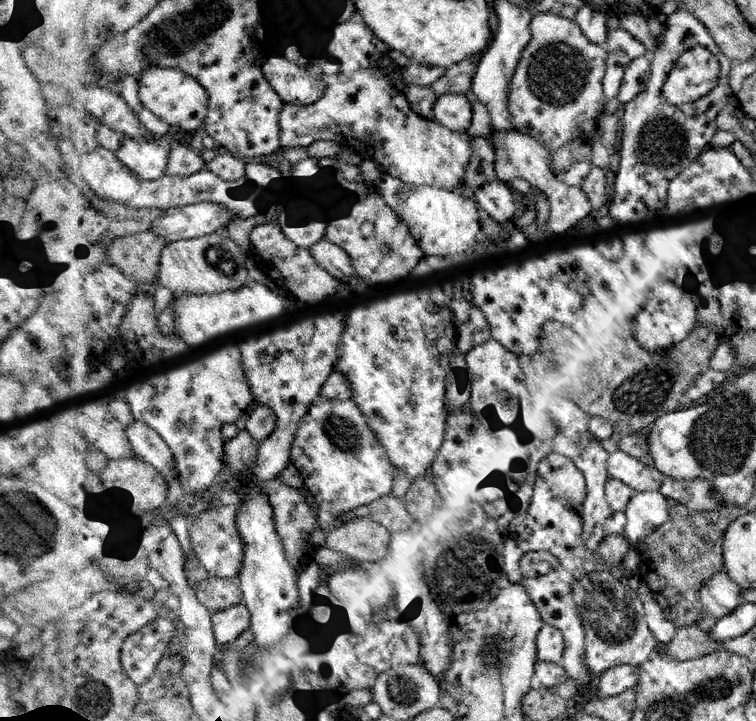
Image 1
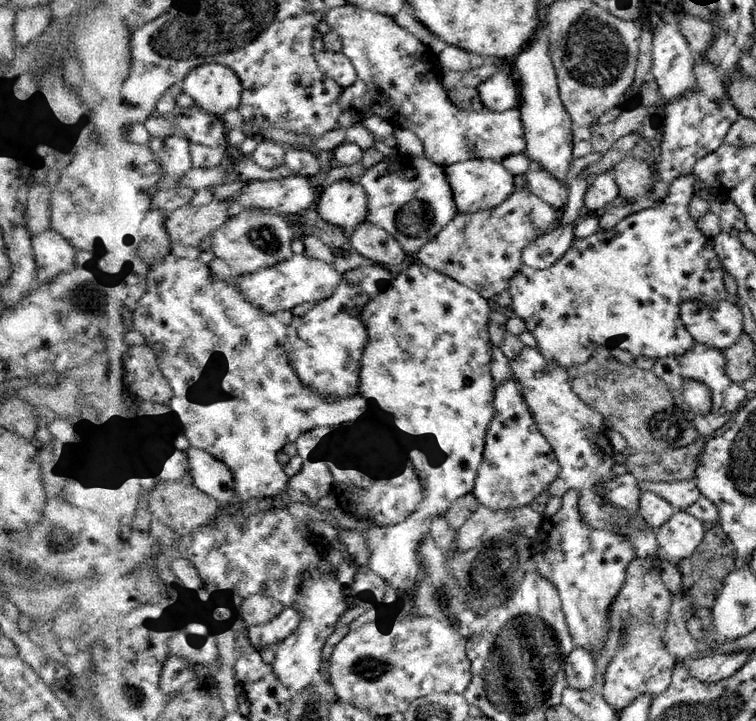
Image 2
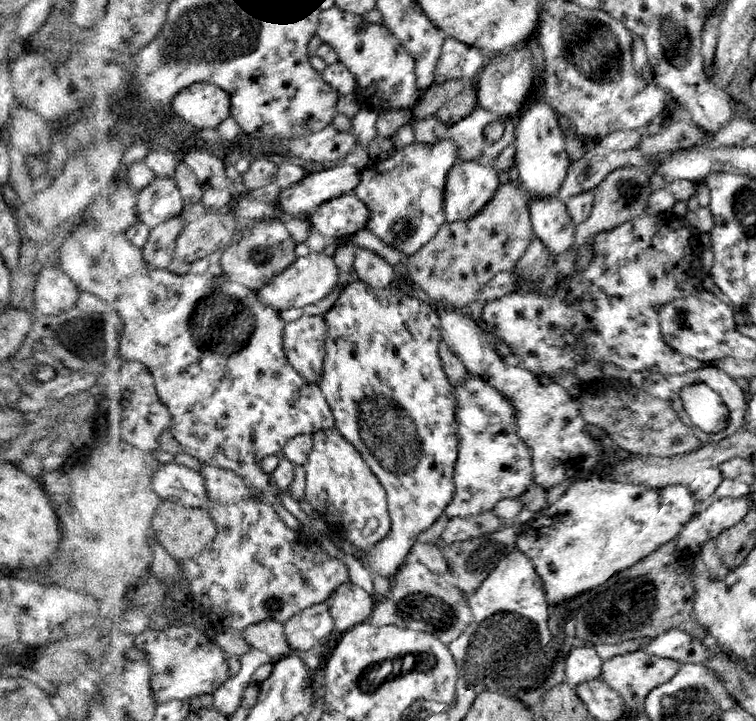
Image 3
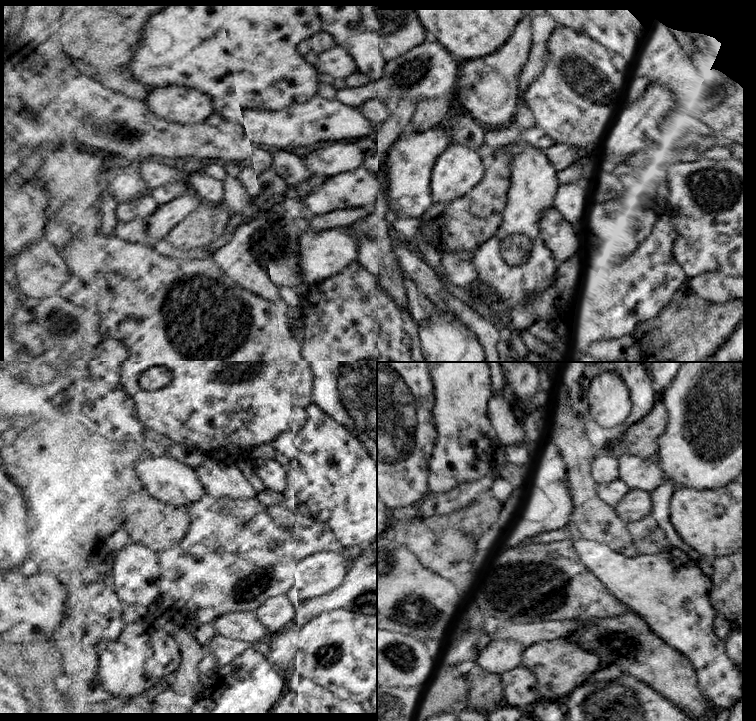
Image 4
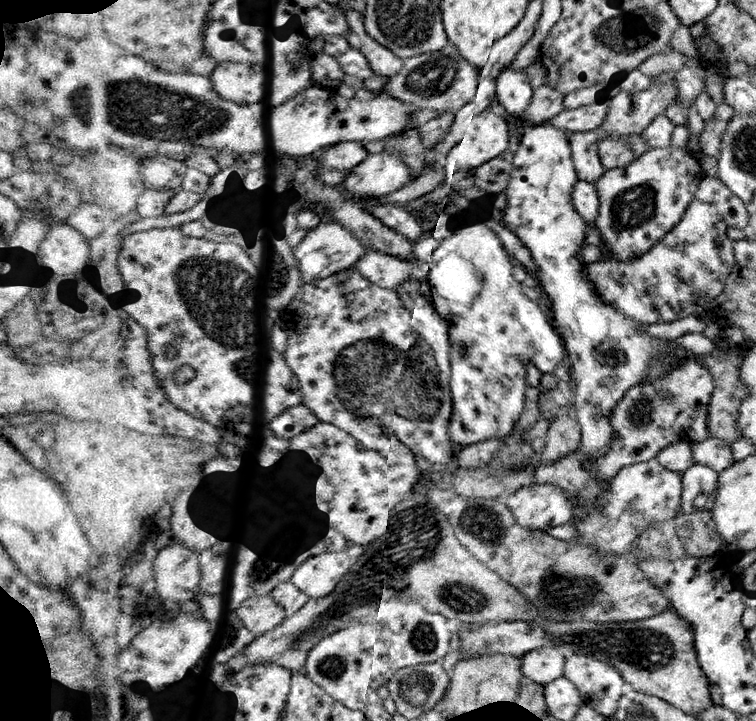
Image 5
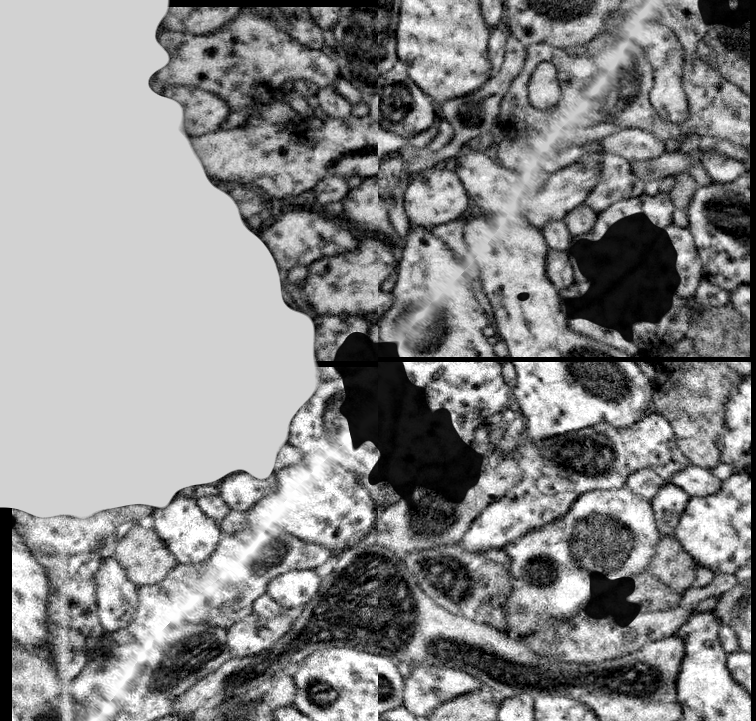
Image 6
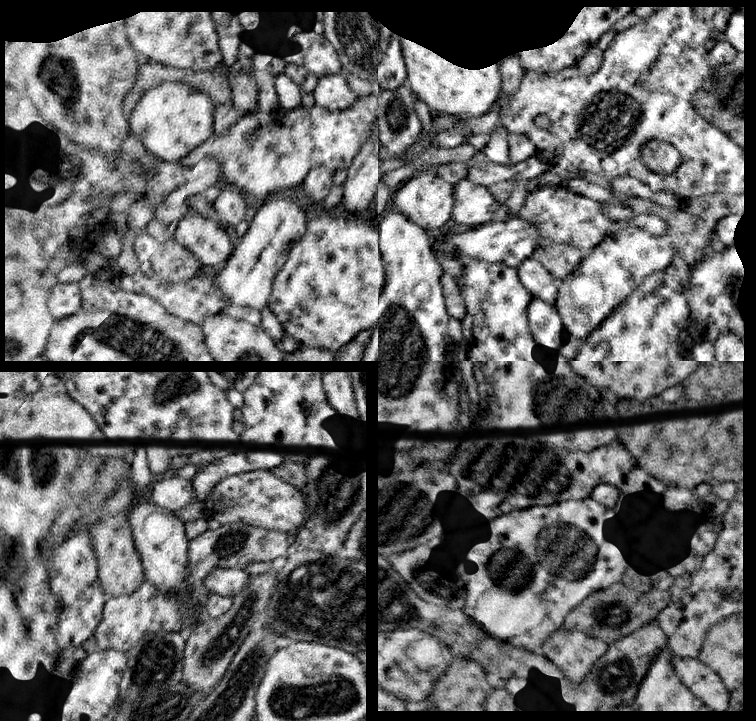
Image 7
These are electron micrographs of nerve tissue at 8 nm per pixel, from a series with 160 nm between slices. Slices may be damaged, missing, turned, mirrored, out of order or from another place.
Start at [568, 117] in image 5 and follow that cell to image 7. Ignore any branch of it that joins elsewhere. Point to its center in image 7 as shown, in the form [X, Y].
[475, 206]

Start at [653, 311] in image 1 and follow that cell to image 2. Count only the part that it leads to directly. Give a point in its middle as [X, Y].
[702, 364]

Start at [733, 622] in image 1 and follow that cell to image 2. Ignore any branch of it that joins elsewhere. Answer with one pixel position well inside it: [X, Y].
[711, 669]

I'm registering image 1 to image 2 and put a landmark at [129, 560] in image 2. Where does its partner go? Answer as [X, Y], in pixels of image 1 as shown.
[82, 545]

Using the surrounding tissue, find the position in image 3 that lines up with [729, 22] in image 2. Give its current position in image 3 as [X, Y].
[720, 14]

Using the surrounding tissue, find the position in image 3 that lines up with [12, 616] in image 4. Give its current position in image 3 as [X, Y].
[51, 627]

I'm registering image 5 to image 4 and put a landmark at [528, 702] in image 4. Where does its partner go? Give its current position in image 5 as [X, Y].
[566, 711]

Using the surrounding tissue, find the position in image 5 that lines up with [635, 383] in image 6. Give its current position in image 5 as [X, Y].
[677, 344]

